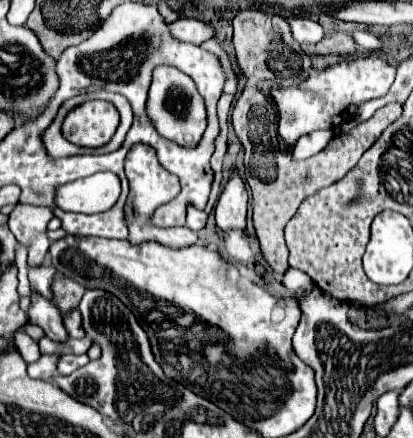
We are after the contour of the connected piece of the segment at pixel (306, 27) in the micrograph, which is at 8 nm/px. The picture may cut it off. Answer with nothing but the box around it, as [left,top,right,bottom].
[290,17,324,43]

